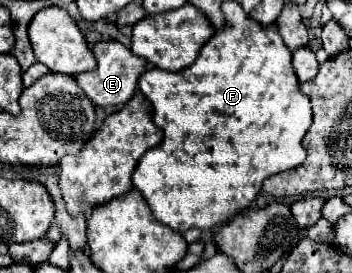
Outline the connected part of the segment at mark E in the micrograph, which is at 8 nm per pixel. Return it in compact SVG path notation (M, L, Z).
M96 41L92 45L92 53L96 57L96 69L88 73L78 73L74 79L78 81L78 87L86 93L86 97L96 107L108 107L108 105L124 105L132 99L136 93L136 85L140 75L144 73L146 61L136 57L128 47L124 47L118 41Z

